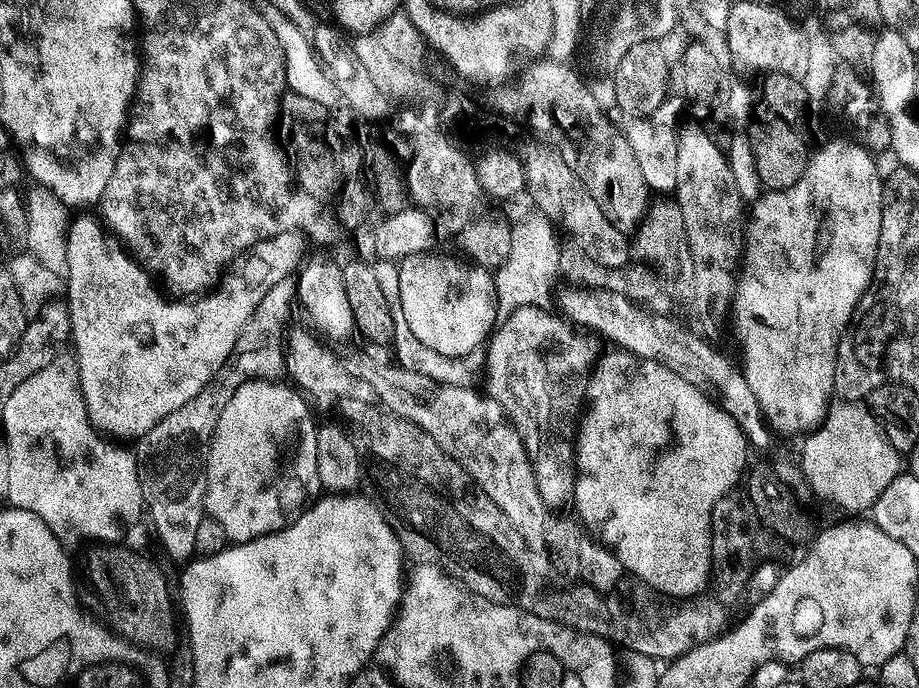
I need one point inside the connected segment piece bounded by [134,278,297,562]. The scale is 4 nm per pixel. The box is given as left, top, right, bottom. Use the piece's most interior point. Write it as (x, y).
(170, 458)

